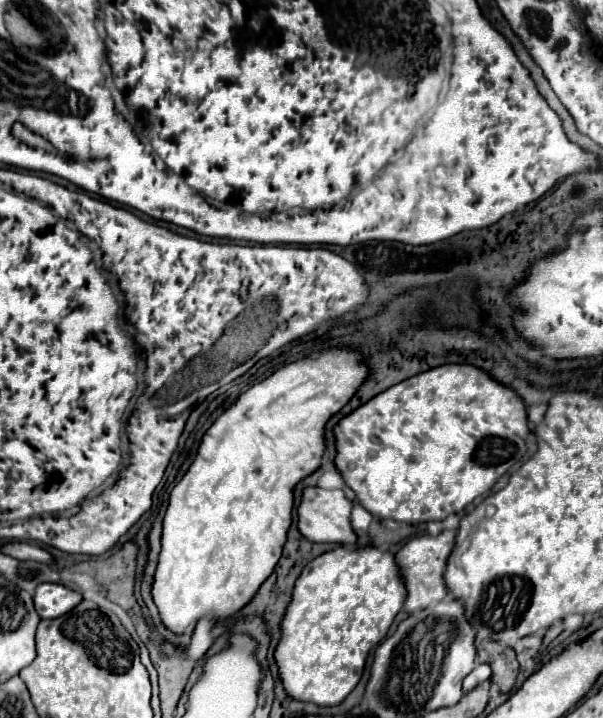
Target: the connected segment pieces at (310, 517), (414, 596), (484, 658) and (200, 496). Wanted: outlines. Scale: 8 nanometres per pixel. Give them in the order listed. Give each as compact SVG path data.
M306 488L302 494L302 504L298 508L298 528L302 536L310 542L334 542L334 544L356 544L358 536L350 526L352 502L342 490L324 490L324 488Z
M444 530L436 536L426 534L426 536L418 536L412 538L398 554L396 560L402 566L402 576L406 580L406 588L408 588L408 598L404 602L404 610L414 614L420 612L432 604L438 604L440 600L444 600L448 596L448 588L444 582L444 570L446 570L446 562L448 556L454 548L456 542L456 530Z
M484 640L478 646L478 662L486 662L492 666L492 682L498 684L500 692L510 692L520 670L516 654L510 646Z
M326 348L318 358L306 356L278 368L260 384L252 386L222 412L204 434L198 456L174 486L164 516L162 552L154 576L152 596L162 622L172 632L184 632L190 622L204 616L228 618L248 604L258 586L272 574L280 560L286 532L292 524L294 488L322 464L326 450L326 422L338 414L370 376L364 354L354 348Z

